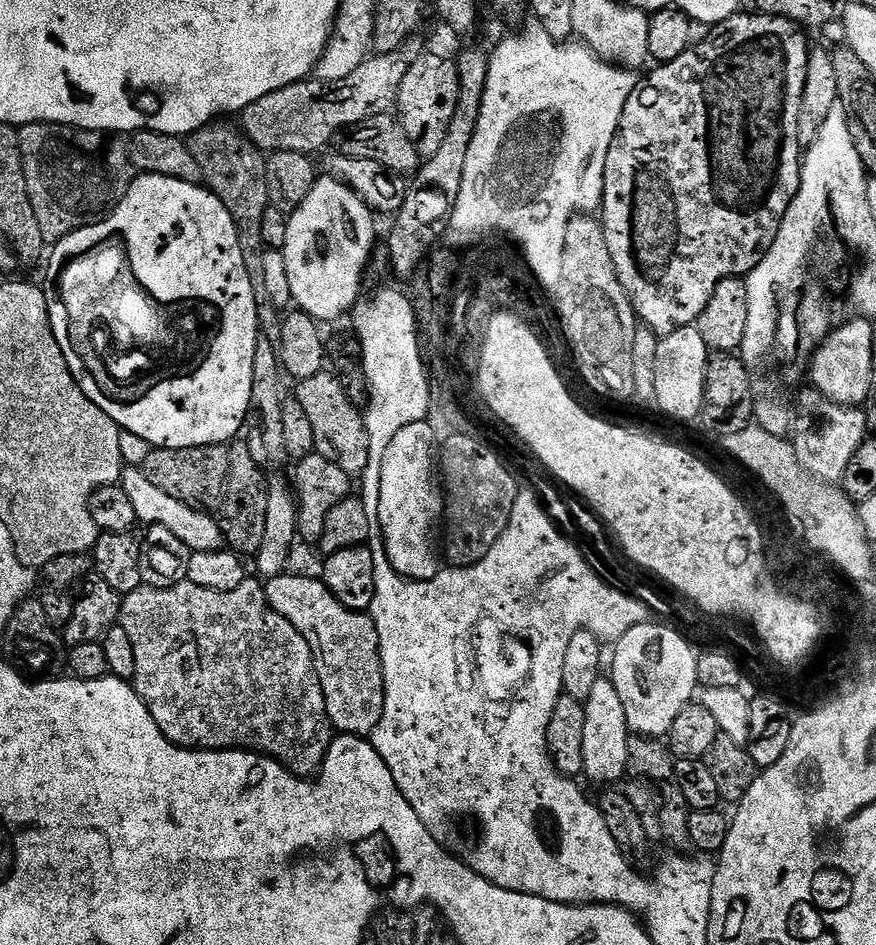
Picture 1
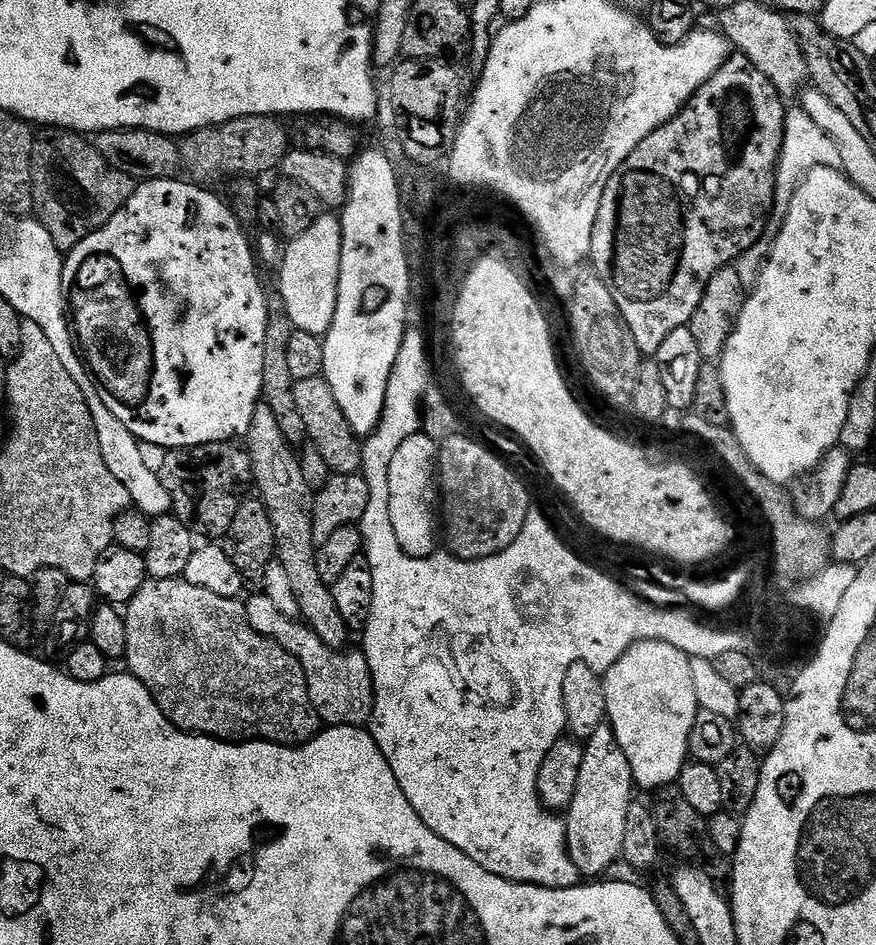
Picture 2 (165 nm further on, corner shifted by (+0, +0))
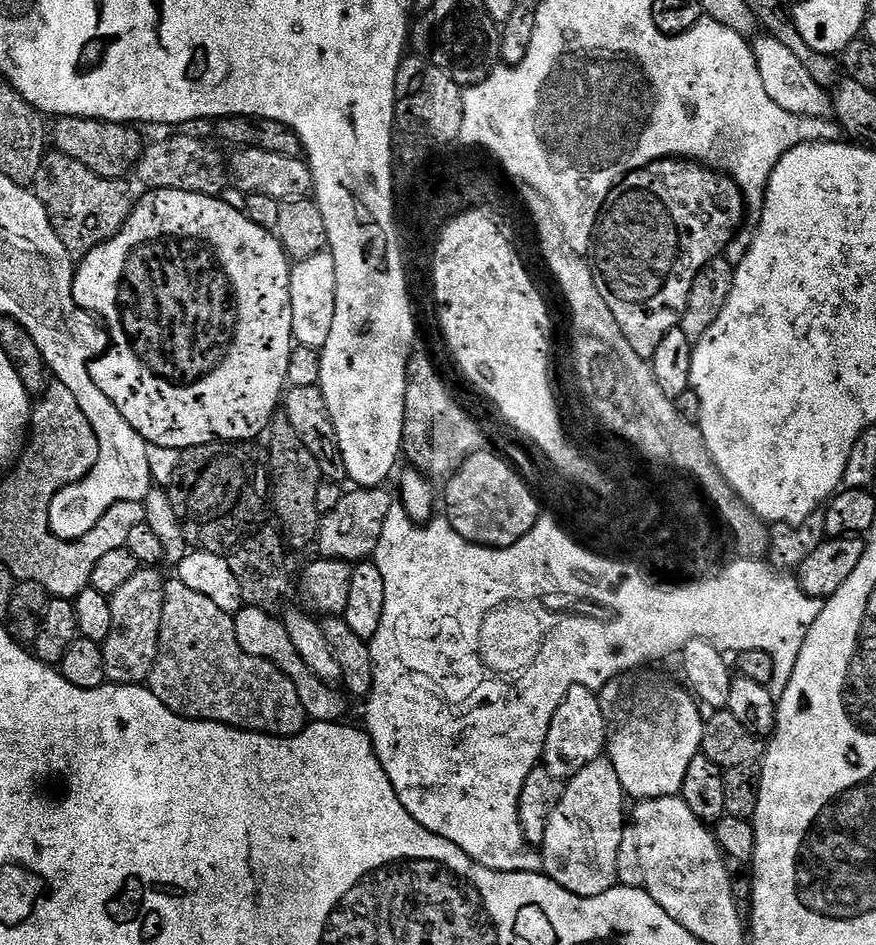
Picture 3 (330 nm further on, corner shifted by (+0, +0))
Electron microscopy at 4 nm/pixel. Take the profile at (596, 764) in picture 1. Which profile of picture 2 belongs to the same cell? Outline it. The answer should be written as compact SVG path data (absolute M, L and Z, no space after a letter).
M607 722L600 724L584 744L578 790L574 802L566 809L568 853L581 877L603 877L607 873L604 871L623 857L626 814L634 801L632 792L634 781L630 762L626 762L626 754L622 754L622 746L618 746L612 725Z

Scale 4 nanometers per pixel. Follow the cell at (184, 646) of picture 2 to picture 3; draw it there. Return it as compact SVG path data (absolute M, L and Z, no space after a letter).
M172 578L164 585L164 605L162 606L162 630L160 631L160 645L158 646L158 658L154 662L154 670L148 675L147 687L152 689L152 693L163 702L170 711L179 716L185 716L188 720L209 720L215 724L225 724L231 728L240 728L243 732L263 732L265 736L297 736L298 733L309 723L308 711L302 706L302 698L298 698L298 690L294 682L278 666L274 666L268 660L254 658L238 646L238 638L234 630L234 619L229 613L218 610L210 598L205 598L202 594L190 590L179 578Z

